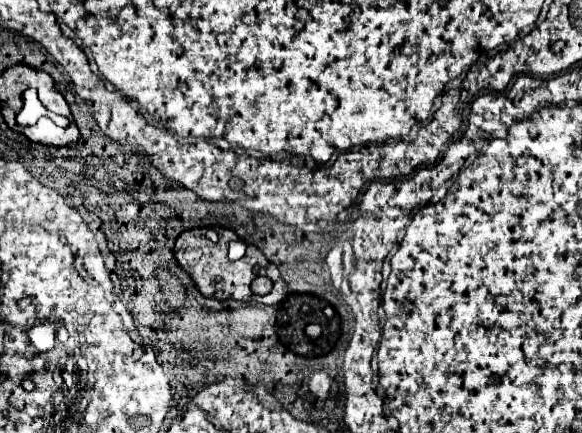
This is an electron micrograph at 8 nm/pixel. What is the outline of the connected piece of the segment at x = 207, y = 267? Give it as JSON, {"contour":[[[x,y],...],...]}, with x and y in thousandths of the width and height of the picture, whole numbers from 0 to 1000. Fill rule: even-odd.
{"contour":[[[332,527],[332,531],[318,531],[314,540],[308,540],[304,559],[301,559],[301,573],[297,573],[297,587],[308,605],[308,614],[328,637],[328,647],[335,651],[335,661],[342,665],[342,674],[356,688],[376,688],[376,693],[438,693],[438,697],[448,697],[448,702],[479,702],[490,684],[493,684],[493,656],[483,647],[479,637],[479,624],[473,610],[466,610],[445,573],[438,568],[424,568],[424,582],[414,600],[407,605],[397,605],[390,596],[390,564],[397,554],[404,554],[407,545],[397,550],[397,540],[404,540],[400,531],[373,531],[373,550],[376,554],[363,554],[356,550],[356,536],[359,527]],[[442,637],[459,637],[469,647],[469,670],[459,679],[459,684],[442,684],[431,674],[431,651],[442,642]]]}

